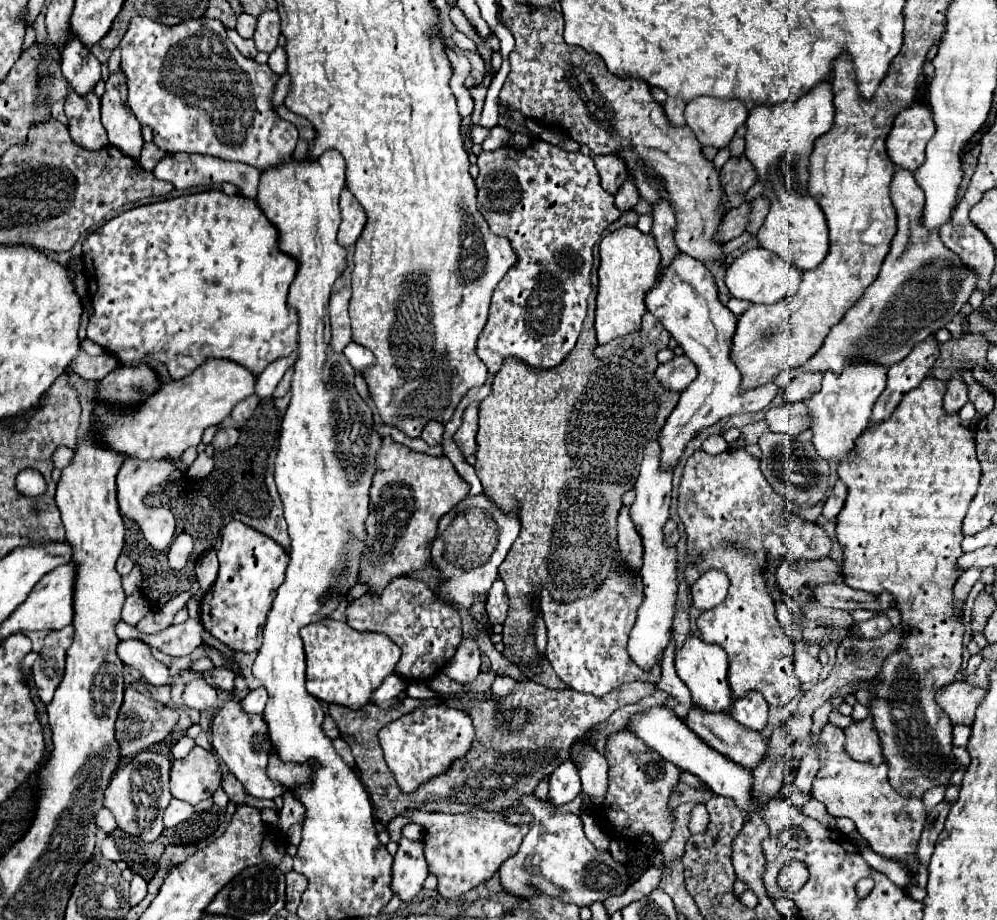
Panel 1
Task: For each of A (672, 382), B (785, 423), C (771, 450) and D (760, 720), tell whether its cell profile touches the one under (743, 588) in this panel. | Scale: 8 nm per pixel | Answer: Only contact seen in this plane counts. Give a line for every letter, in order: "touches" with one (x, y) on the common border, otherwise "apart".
A: apart
B: apart
C: touches (772, 486)
D: touches (758, 691)

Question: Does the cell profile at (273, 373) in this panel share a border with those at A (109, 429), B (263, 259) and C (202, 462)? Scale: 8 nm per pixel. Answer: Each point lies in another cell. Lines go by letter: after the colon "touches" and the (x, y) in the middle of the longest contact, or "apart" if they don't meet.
A: touches (255, 385)
B: touches (274, 360)
C: apart

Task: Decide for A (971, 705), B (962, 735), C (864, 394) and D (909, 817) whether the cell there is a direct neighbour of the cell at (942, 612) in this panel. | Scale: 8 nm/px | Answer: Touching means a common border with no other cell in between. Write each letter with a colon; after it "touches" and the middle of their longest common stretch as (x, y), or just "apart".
A: touches (938, 703)
B: touches (951, 735)
C: touches (855, 447)
D: touches (895, 787)

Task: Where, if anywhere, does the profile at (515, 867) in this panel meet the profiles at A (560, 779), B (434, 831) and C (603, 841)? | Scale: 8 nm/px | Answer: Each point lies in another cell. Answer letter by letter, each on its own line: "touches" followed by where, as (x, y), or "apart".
A: touches (552, 801)
B: touches (517, 851)
C: touches (588, 838)

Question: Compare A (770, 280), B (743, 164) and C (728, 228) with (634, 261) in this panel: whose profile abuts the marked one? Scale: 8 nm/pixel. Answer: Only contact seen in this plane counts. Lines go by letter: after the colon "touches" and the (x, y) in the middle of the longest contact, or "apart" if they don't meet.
A: apart
B: apart
C: apart

